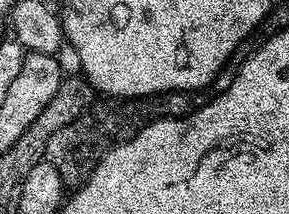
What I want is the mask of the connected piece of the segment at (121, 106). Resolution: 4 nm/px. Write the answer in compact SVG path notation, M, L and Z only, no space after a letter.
M165 91L162 95L145 95L142 99L102 98L94 102L93 106L83 112L71 125L63 125L59 133L51 133L47 141L44 162L50 163L55 173L59 173L66 188L76 189L88 179L98 161L112 147L134 139L144 127L155 121L182 119L184 115L190 115L206 101L204 94L193 93L187 98L186 92L183 91Z

